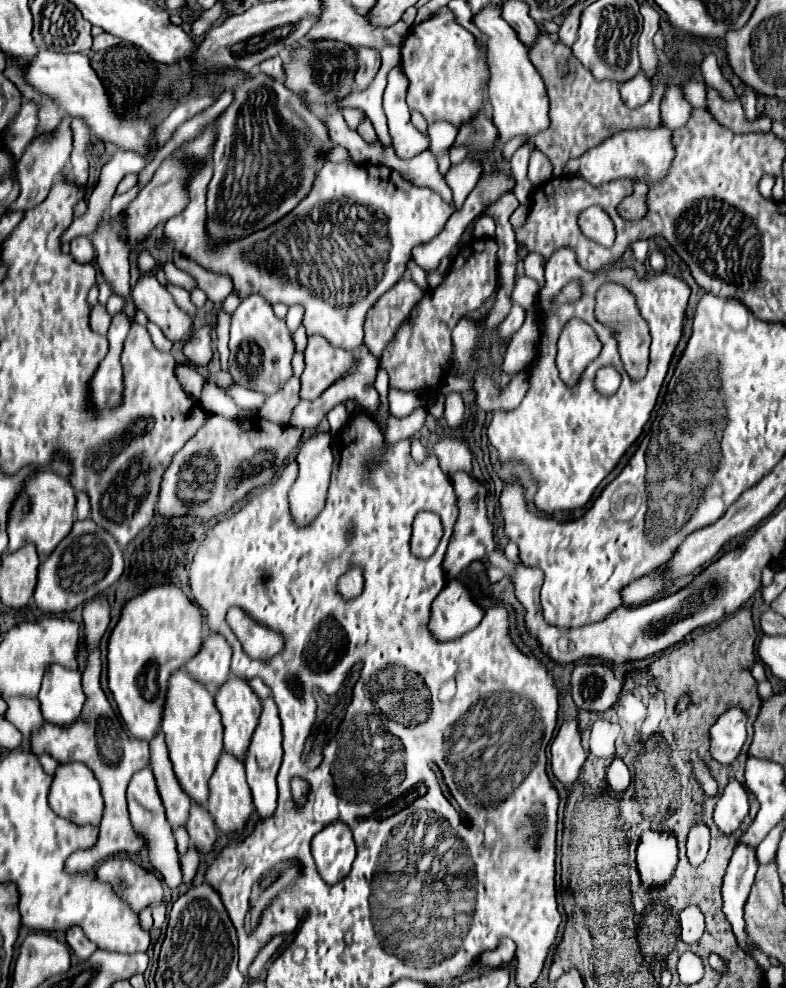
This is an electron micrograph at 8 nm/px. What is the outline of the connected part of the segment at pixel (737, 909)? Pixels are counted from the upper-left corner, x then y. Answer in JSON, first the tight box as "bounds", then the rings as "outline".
{"bounds":[723,844,769,970],"outline":[[[737,844],[737,848],[731,856],[731,862],[727,866],[727,874],[723,878],[723,912],[733,926],[739,946],[747,954],[751,954],[759,966],[769,970],[769,958],[763,952],[759,952],[757,948],[751,948],[745,940],[743,906],[745,906],[745,900],[747,900],[749,890],[753,886],[755,872],[757,872],[755,848],[749,848],[747,844]]]}

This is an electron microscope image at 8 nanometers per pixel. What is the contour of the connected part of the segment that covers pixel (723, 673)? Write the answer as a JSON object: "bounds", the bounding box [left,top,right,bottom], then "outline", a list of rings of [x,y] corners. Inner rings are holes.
{"bounds":[641,608,761,782],"outline":[[[741,608],[737,614],[721,620],[717,628],[703,632],[697,638],[693,638],[691,642],[685,642],[681,646],[675,646],[669,652],[665,652],[665,656],[655,660],[645,672],[641,672],[643,676],[651,678],[657,684],[657,688],[661,692],[665,692],[665,696],[667,696],[665,730],[661,732],[661,736],[669,744],[671,754],[679,754],[683,750],[695,750],[697,756],[705,764],[709,764],[711,776],[719,782],[725,780],[725,776],[727,776],[727,780],[735,778],[739,768],[741,768],[741,780],[743,780],[743,766],[745,766],[747,750],[749,750],[749,744],[753,738],[753,722],[761,708],[761,698],[757,694],[757,680],[751,676],[751,668],[757,662],[755,640],[757,640],[757,632],[755,632],[755,626],[751,620],[751,610]],[[681,694],[691,694],[691,706],[685,710],[685,714],[677,716],[675,704]],[[733,704],[739,704],[747,710],[749,726],[747,726],[747,742],[743,744],[741,758],[737,758],[725,770],[725,768],[721,768],[723,764],[715,762],[709,756],[709,728],[719,718],[719,714],[723,714]]]}

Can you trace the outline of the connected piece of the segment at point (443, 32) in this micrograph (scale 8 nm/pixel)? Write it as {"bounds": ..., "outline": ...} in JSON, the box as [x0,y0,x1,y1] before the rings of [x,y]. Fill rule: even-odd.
{"bounds":[403,8,489,128],"outline":[[[441,8],[429,20],[409,30],[403,42],[403,72],[409,78],[407,104],[423,114],[427,124],[445,120],[461,128],[475,114],[485,110],[485,90],[489,80],[487,58],[481,58],[481,42],[457,24],[449,8]]]}

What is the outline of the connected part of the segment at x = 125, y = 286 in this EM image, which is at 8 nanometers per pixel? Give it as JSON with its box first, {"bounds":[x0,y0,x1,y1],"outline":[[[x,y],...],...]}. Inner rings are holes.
{"bounds":[93,214,137,322],"outline":[[[123,214],[119,218],[109,220],[105,218],[103,224],[97,228],[93,236],[93,246],[97,250],[97,266],[109,286],[113,288],[115,296],[121,296],[125,300],[123,312],[133,322],[137,306],[131,298],[131,286],[129,286],[129,244],[125,242],[125,236],[121,232],[113,232],[113,224],[119,224]]]}

